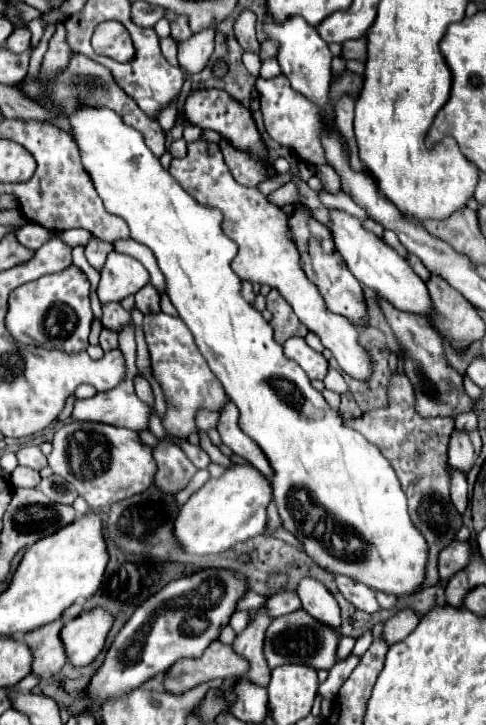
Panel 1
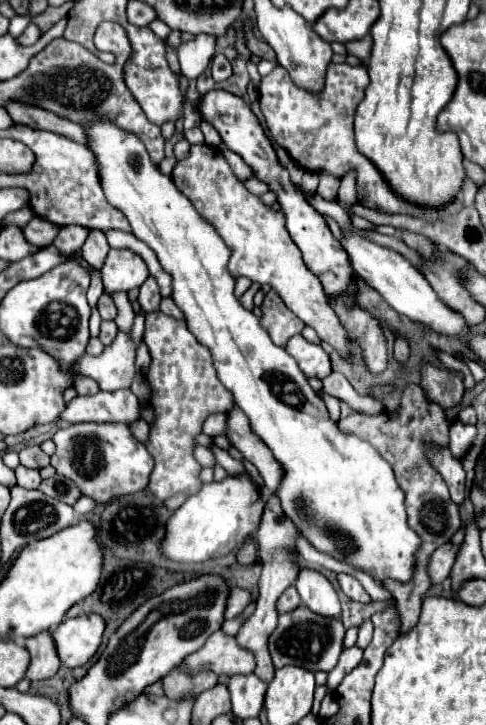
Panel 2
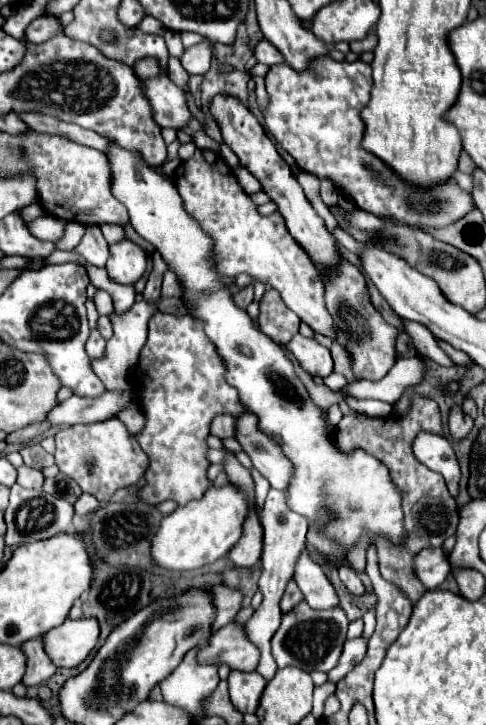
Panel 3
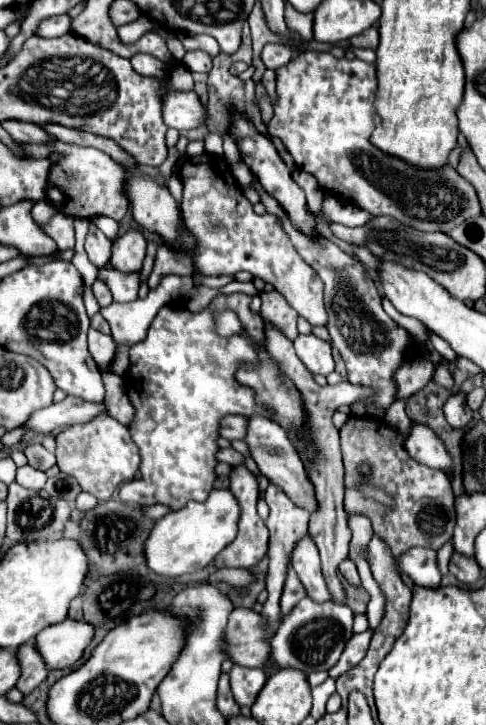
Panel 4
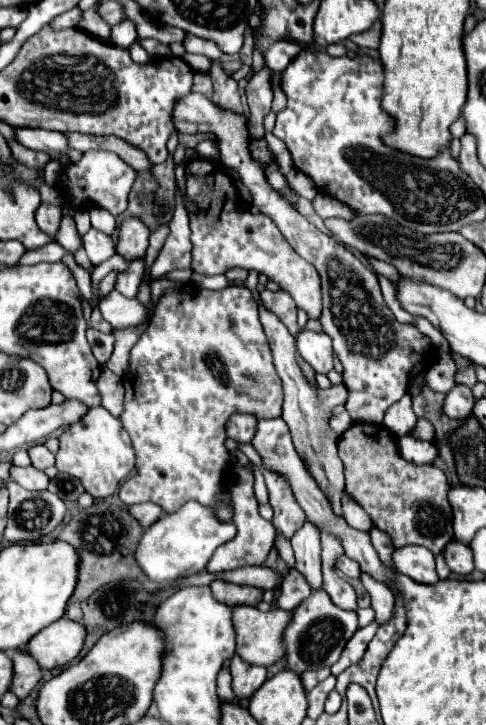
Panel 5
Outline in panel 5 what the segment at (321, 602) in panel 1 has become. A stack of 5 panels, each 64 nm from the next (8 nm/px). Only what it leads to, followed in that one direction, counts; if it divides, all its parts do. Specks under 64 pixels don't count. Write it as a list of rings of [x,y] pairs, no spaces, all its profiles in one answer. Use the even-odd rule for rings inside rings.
[[[306,522],[292,538],[292,548],[296,554],[296,570],[306,578],[312,590],[322,588],[322,572],[320,572],[320,544],[318,544],[318,528],[312,522]]]

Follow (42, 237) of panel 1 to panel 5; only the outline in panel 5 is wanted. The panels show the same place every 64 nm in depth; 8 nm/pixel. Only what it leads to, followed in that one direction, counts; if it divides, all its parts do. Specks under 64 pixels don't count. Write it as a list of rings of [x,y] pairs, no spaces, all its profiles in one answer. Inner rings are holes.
[[[62,216],[60,220],[60,228],[56,232],[56,240],[58,244],[68,250],[68,252],[76,252],[80,248],[80,238],[78,238],[78,232],[76,232],[76,224],[72,220],[72,216]]]

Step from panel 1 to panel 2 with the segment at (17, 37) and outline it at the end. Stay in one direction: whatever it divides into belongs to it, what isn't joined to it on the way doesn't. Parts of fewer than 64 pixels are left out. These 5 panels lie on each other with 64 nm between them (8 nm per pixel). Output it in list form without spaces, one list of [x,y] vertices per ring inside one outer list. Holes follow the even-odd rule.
[[[30,24],[18,38],[14,38],[20,46],[32,46],[36,40],[40,38],[40,30],[34,26],[34,24]]]

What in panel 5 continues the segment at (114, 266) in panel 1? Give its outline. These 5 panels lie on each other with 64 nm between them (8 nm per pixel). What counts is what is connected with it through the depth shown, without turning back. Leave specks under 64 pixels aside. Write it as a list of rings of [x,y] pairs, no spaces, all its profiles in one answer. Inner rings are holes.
[[[126,218],[120,228],[116,252],[124,256],[124,260],[130,264],[132,260],[144,258],[144,252],[148,248],[148,228],[140,222],[140,218]]]

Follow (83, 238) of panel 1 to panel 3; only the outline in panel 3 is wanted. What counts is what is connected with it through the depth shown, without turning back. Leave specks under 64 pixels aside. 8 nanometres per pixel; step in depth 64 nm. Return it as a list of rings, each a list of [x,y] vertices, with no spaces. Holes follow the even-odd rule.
[[[68,222],[63,237],[55,244],[56,249],[71,251],[81,241],[85,234],[86,227],[77,222]]]

